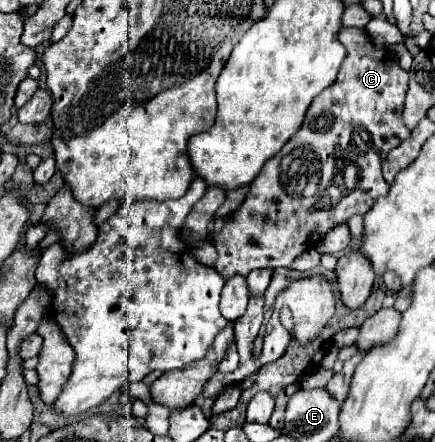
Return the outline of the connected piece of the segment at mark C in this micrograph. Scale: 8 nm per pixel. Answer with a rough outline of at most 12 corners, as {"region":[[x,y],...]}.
{"region":[[364,30],[214,234],[224,278],[290,266],[390,190],[408,72]]}

